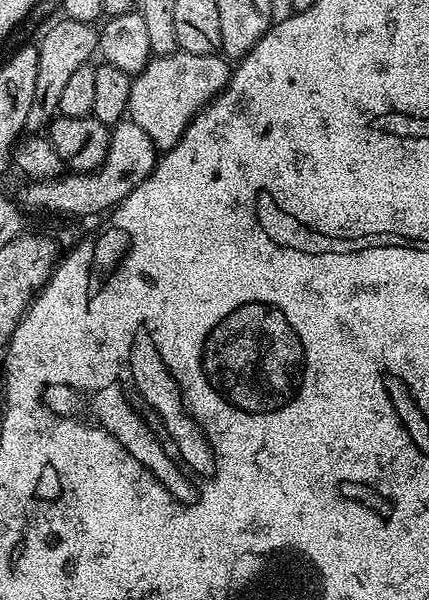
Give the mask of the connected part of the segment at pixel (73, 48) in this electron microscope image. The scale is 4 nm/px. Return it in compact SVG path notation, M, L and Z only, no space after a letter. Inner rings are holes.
M60 18L60 23L55 23L43 35L43 40L37 43L39 56L37 57L37 86L33 88L33 105L29 109L26 130L31 133L43 133L50 128L51 123L59 115L61 105L61 93L65 90L65 85L69 82L69 77L81 65L91 63L96 58L99 49L99 31L92 24L73 21L72 19Z

